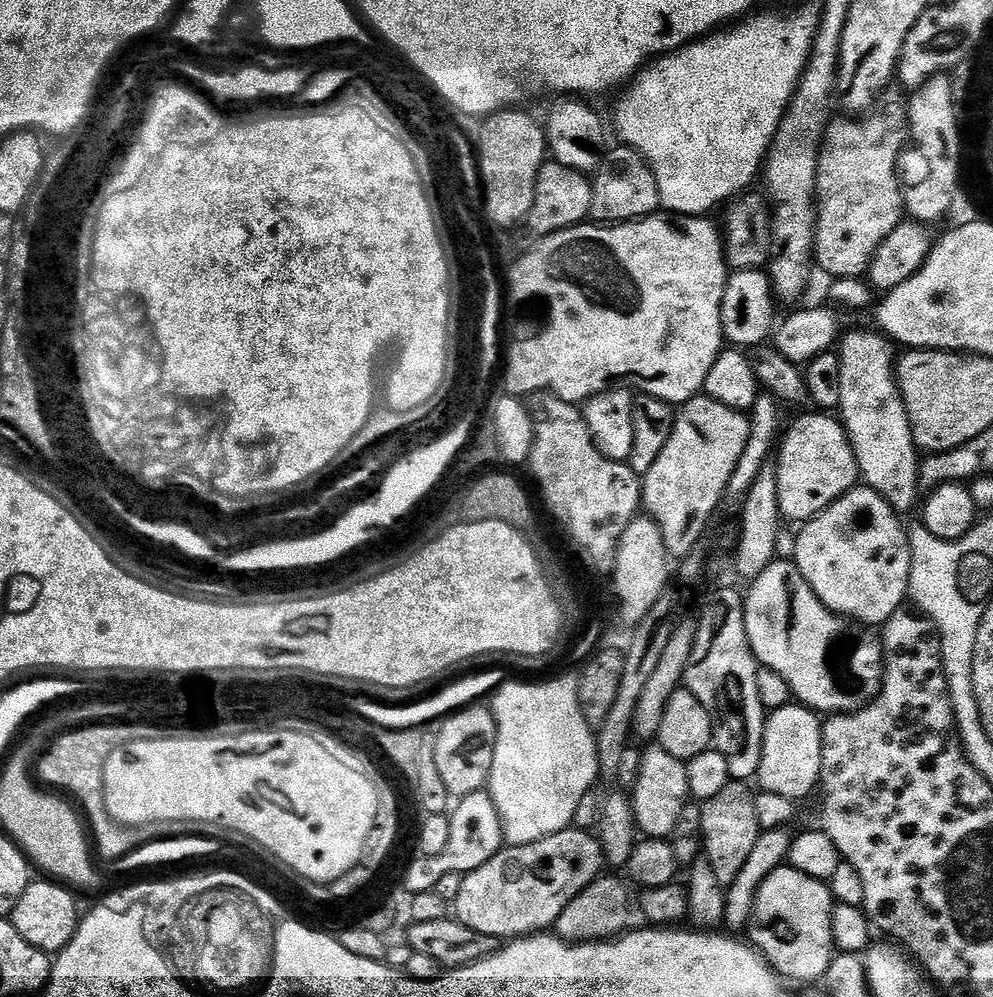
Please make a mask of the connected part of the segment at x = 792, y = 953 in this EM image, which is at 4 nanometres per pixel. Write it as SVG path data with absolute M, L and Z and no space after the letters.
M791 866L776 868L762 882L762 886L756 895L752 919L750 921L751 943L757 952L764 957L769 968L777 977L788 980L818 980L823 981L830 970L834 957L834 934L832 933L832 899L831 887L825 881L815 880Z

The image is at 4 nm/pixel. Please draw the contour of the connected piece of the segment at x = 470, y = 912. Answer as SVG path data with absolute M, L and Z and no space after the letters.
M575 826L538 842L505 846L486 866L463 873L458 898L454 901L455 919L470 926L470 930L478 930L478 934L497 938L547 933L562 910L598 879L604 867L599 839L591 831Z

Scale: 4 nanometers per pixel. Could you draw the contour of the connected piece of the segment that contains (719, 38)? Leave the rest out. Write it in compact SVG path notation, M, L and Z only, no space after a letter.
M796 8L793 12L764 12L761 16L749 15L723 30L713 31L711 34L677 48L676 51L657 56L647 66L640 69L638 75L627 85L628 93L620 100L616 108L616 132L620 135L621 145L634 148L640 157L652 168L654 178L658 182L660 208L678 216L704 216L711 208L719 206L723 200L731 201L756 175L761 175L762 165L765 163L772 140L780 128L780 120L788 111L788 104L800 84L804 75L804 68L812 57L812 45L816 41L816 32L820 29L821 13L812 8Z

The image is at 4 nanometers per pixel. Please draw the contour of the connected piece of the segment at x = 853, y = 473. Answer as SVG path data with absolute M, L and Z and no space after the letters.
M832 414L816 415L820 416L800 416L793 422L776 467L781 517L788 519L789 516L799 522L819 516L851 488L857 487L861 479L860 467L843 423Z

